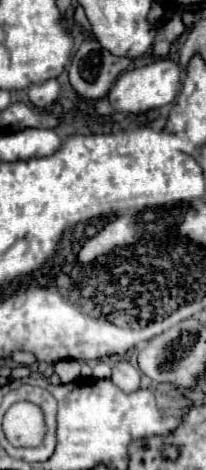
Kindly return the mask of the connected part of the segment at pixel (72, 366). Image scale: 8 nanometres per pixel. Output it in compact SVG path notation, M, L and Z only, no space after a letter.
M58 361L56 375L62 379L62 383L80 379L80 361Z

